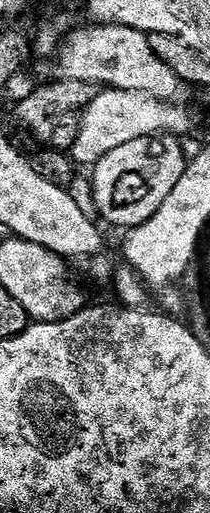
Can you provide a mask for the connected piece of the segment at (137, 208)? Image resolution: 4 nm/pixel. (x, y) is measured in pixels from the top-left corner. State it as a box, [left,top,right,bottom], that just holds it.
[92,134,188,228]

